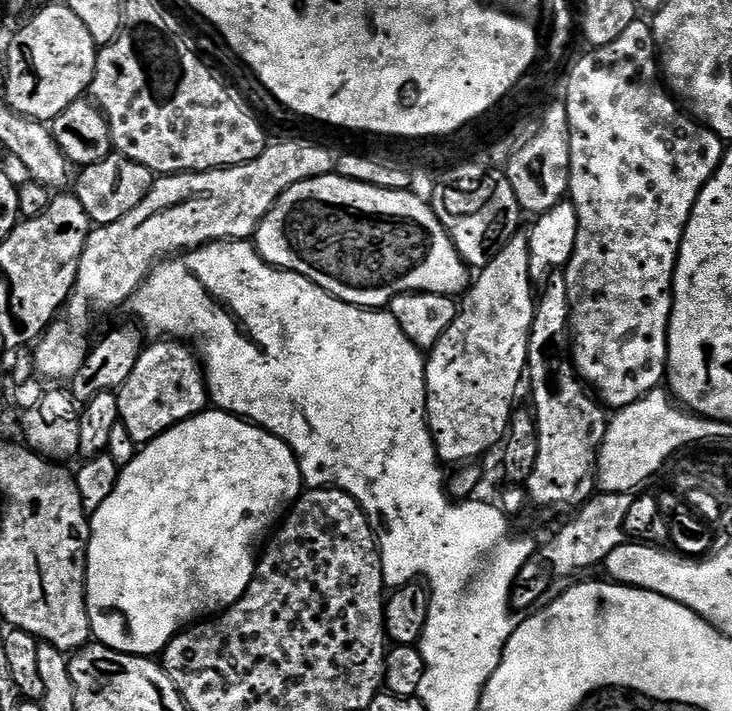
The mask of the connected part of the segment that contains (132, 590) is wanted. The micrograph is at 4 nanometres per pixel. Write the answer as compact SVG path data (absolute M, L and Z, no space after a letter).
M202 411L197 416L191 416L189 420L183 420L181 424L175 424L158 438L143 445L137 451L135 458L121 467L120 477L114 490L110 490L106 502L102 502L102 506L98 506L98 510L90 516L92 533L88 539L86 602L93 637L107 648L113 648L131 656L156 658L163 653L164 648L179 632L183 632L185 628L197 623L201 618L211 618L223 612L224 609L232 607L234 602L238 602L238 598L242 598L242 594L246 594L246 586L250 586L252 576L256 573L258 549L266 533L277 523L281 513L300 499L304 487L300 463L290 450L290 446L282 442L282 438L270 434L264 428L259 428L257 424L241 420L239 416L231 416L228 412Z

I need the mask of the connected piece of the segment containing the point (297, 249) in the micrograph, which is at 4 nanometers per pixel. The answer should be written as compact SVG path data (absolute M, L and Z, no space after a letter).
M335 174L310 178L306 182L298 182L294 186L290 186L290 190L286 190L286 194L282 194L282 198L278 198L278 202L272 207L270 214L266 214L266 218L262 218L254 237L256 250L264 261L271 264L272 267L285 268L287 272L302 274L302 278L310 278L310 282L322 286L322 290L334 294L342 302L353 304L359 308L384 310L391 305L395 296L401 296L407 292L425 292L426 294L438 294L439 296L459 297L469 287L470 269L458 254L450 234L434 214L431 203L425 197L423 200L422 197L415 196L414 193L415 191L412 190L390 190L389 188L370 186Z

